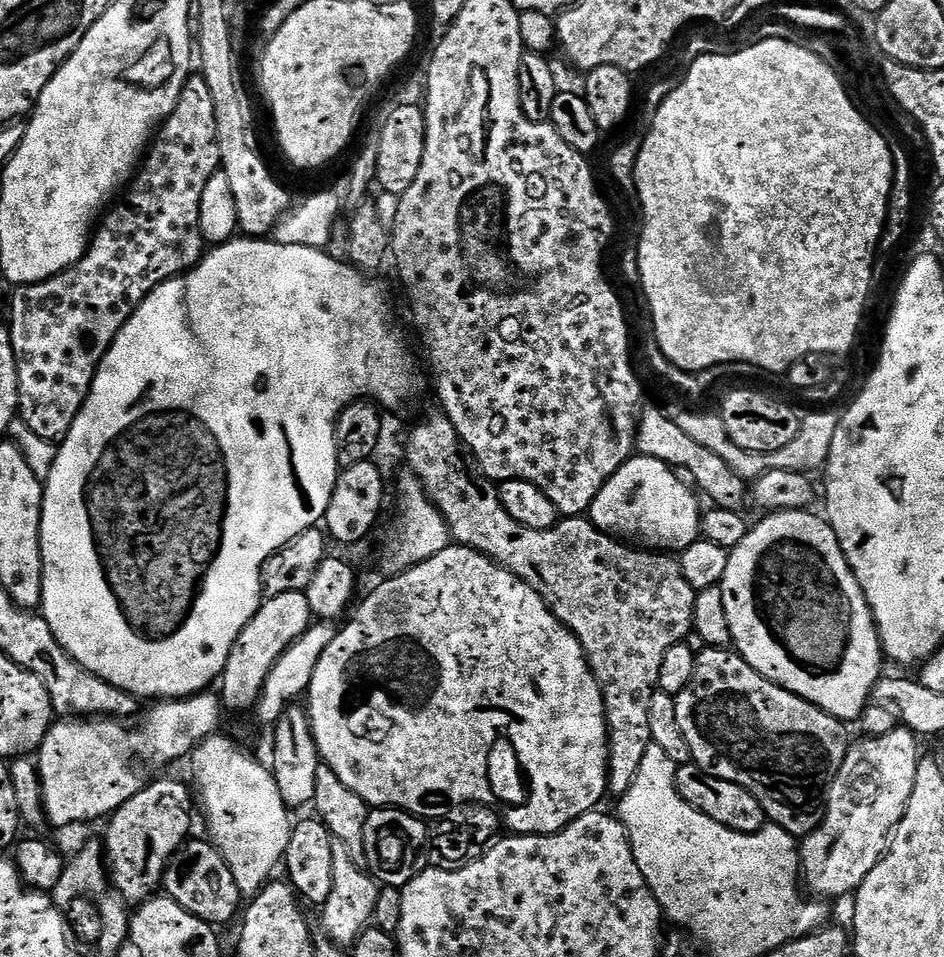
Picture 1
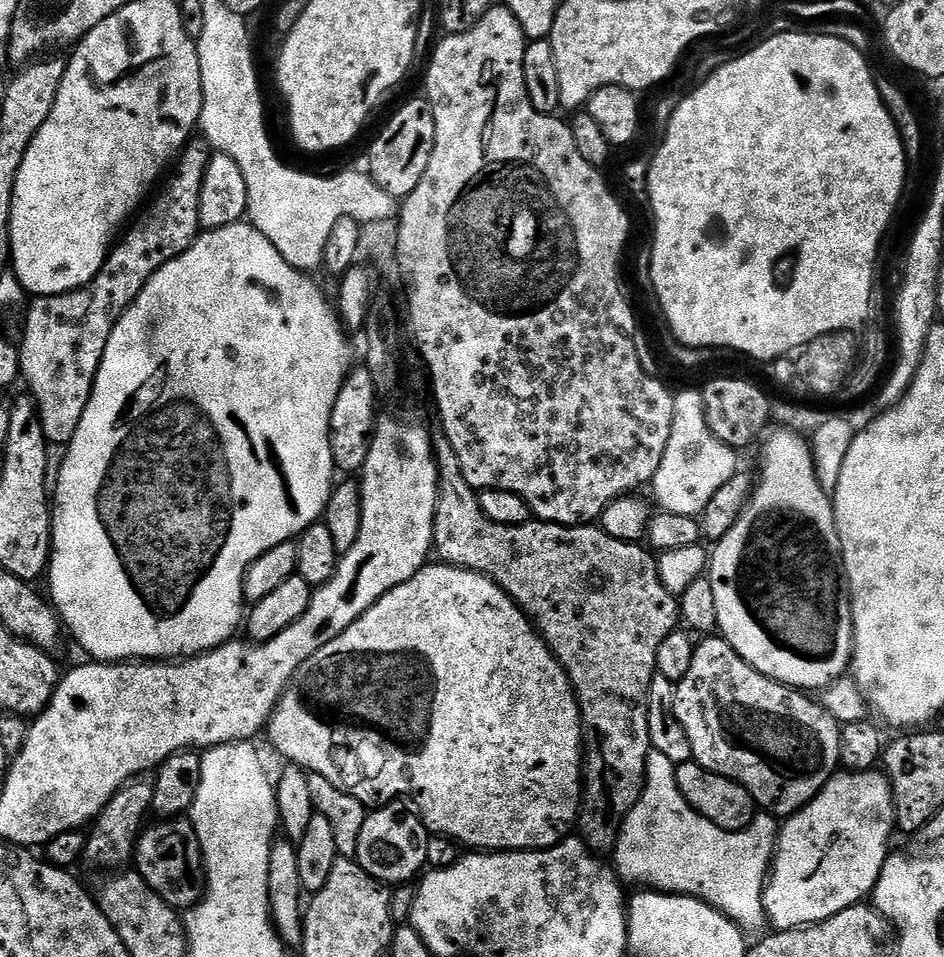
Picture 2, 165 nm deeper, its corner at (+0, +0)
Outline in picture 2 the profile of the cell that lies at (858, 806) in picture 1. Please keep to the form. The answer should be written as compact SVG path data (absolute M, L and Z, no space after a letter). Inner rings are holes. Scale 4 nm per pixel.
M837 771L803 810L783 821L778 832L770 875L764 886L764 915L777 932L792 932L810 924L821 924L842 910L867 901L872 895L890 849L888 839L896 828L896 803L883 771Z

